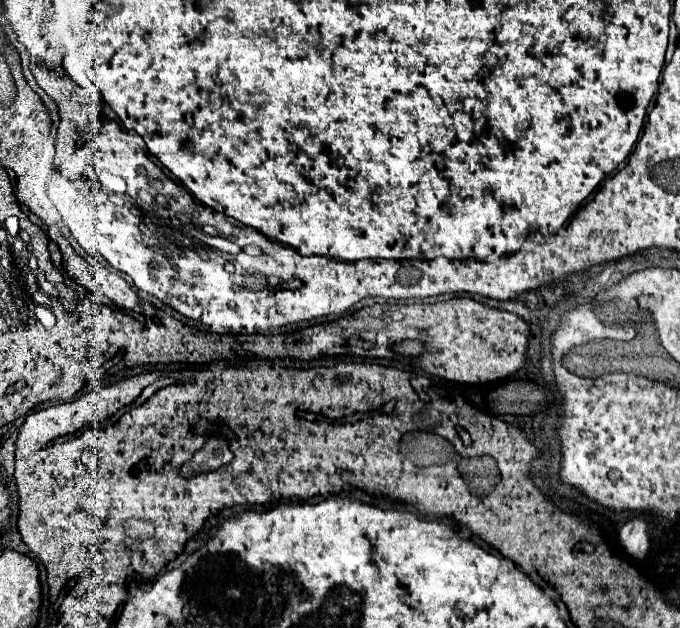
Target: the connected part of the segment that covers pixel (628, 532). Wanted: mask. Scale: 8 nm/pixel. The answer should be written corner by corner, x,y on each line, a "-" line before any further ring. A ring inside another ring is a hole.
641,518
629,520
617,536
619,546
635,560
643,560
649,550
649,534
647,534
647,522

